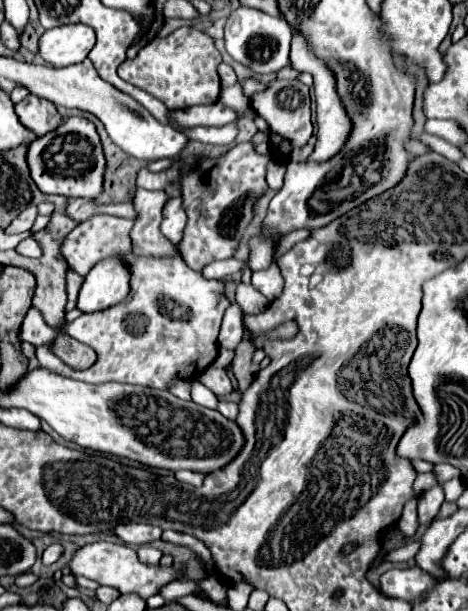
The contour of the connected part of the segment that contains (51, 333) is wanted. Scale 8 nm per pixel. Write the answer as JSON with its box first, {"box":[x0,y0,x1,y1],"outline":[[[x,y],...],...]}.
{"box":[21,306,59,359],"outline":[[[31,306],[25,315],[23,325],[21,325],[21,339],[33,343],[35,347],[39,347],[39,343],[41,343],[43,345],[43,359],[59,359],[47,347],[53,341],[53,337],[55,337],[55,329],[51,329],[45,323],[43,315]]]}

